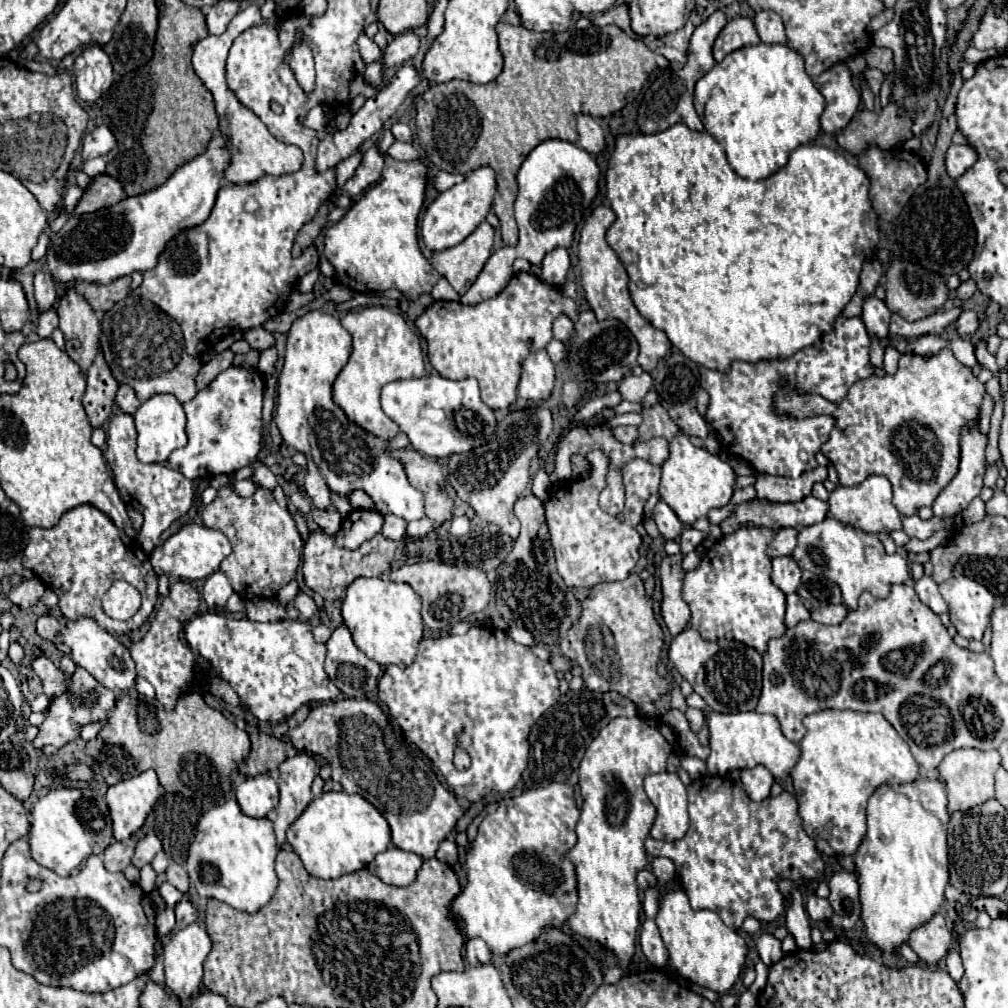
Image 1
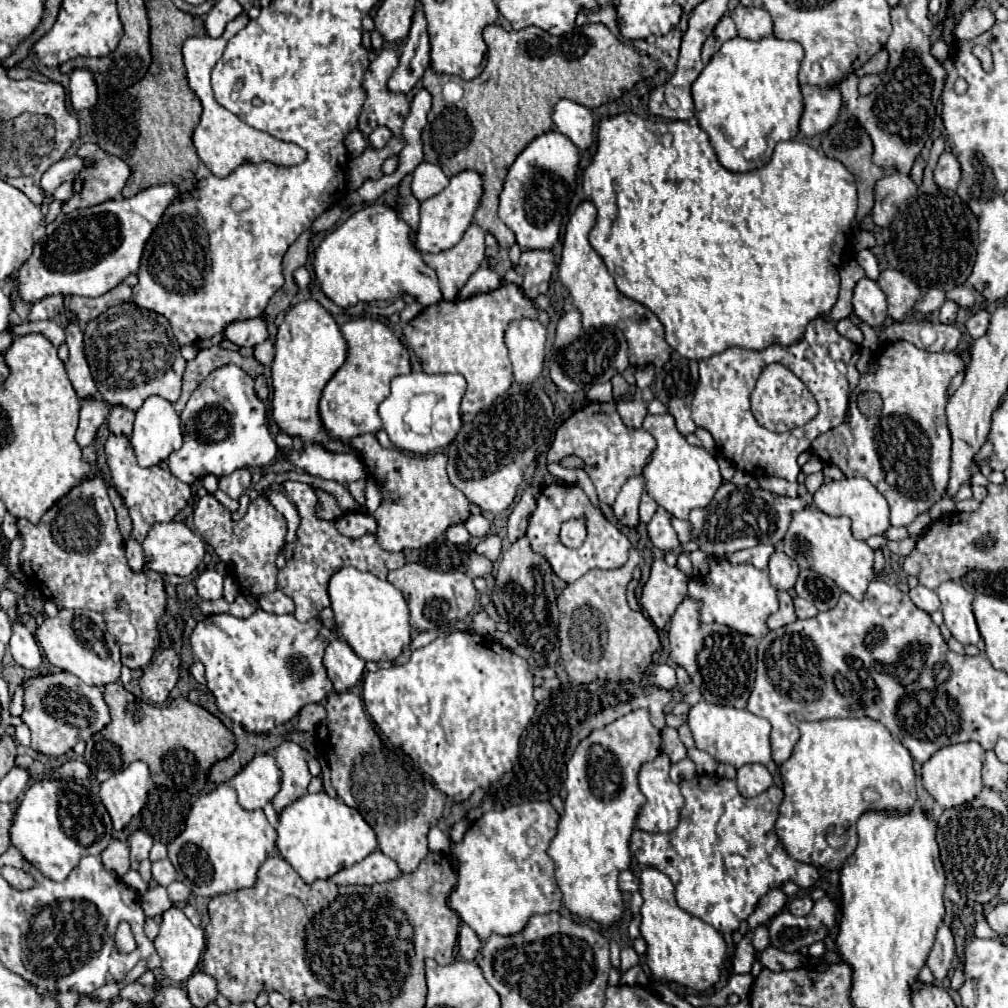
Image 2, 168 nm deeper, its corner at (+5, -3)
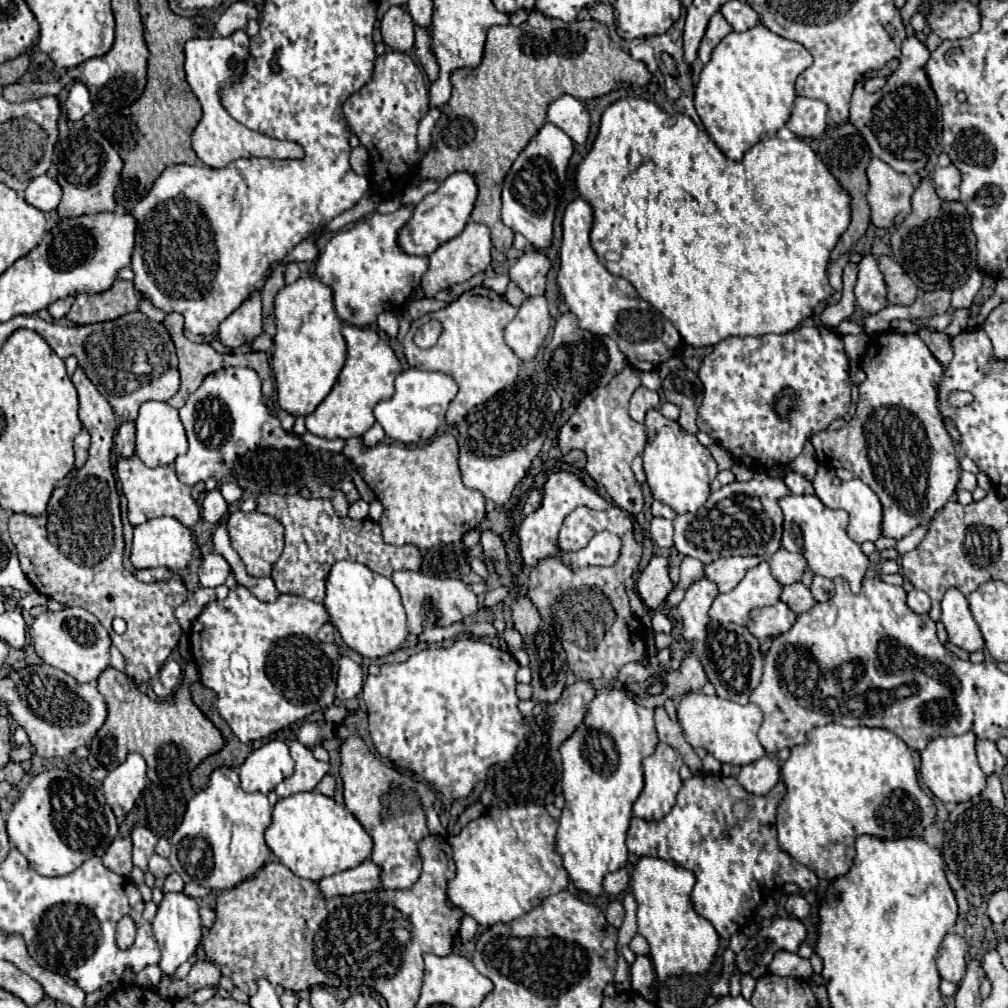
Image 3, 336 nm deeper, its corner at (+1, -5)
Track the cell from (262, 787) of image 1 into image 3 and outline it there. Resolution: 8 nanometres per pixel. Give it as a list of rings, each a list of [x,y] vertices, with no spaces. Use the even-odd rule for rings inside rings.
[[[270,741],[260,749],[252,751],[244,765],[240,767],[240,783],[246,793],[262,793],[268,795],[276,789],[284,777],[294,773],[294,761],[288,753],[288,745],[284,741]]]

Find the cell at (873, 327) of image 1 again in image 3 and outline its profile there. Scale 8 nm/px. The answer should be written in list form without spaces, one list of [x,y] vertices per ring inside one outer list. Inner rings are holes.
[[[864,255],[864,259],[858,265],[858,283],[854,293],[856,293],[856,303],[868,315],[874,315],[888,305],[886,299],[888,287],[872,255]]]

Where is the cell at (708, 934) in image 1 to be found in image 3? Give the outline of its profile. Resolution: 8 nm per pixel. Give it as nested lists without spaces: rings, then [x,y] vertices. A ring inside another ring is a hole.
[[[642,857],[632,873],[632,893],[638,901],[638,933],[648,941],[650,945],[650,959],[654,963],[656,975],[660,979],[670,977],[670,975],[706,975],[716,959],[718,947],[720,947],[720,937],[714,931],[712,923],[702,919],[700,915],[694,913],[690,907],[690,891],[694,887],[694,873],[686,871],[670,861],[662,859],[650,859]]]

